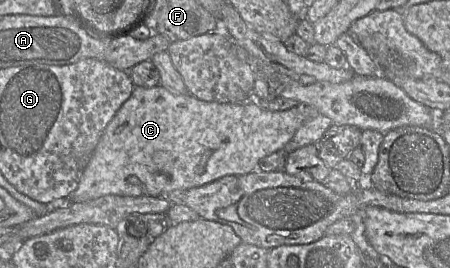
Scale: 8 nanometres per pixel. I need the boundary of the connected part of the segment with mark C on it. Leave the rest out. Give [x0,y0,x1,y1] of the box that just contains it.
[68,85,307,203]

